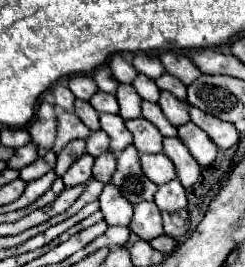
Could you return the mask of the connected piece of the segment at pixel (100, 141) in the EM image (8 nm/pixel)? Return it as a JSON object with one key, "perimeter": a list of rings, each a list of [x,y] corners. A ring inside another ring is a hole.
{"perimeter":[[[95,131],[85,143],[87,143],[87,153],[93,157],[99,157],[101,153],[109,151],[109,137],[103,131]]]}

